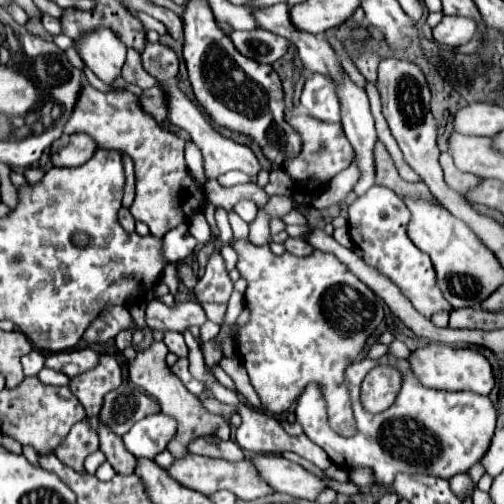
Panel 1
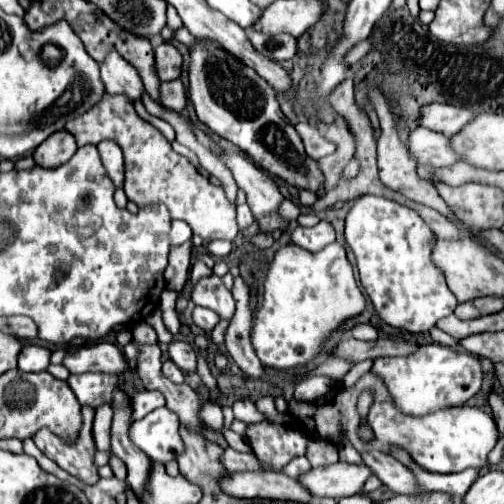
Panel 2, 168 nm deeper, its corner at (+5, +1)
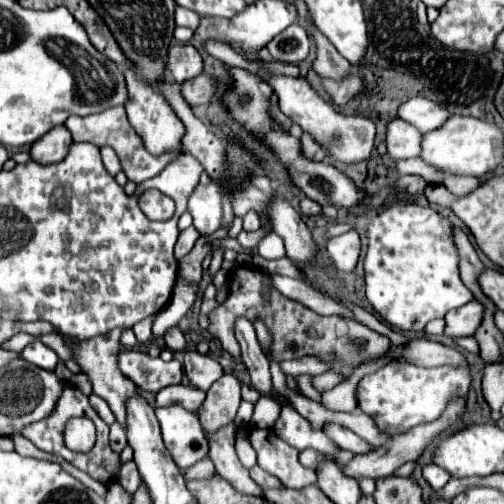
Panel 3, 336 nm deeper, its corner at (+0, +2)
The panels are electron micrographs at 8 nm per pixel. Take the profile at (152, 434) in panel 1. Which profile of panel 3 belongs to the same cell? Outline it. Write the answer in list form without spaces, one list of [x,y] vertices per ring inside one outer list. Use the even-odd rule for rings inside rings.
[[[171,405],[155,409],[155,415],[161,425],[163,443],[177,467],[187,469],[207,457],[207,437],[195,413]]]

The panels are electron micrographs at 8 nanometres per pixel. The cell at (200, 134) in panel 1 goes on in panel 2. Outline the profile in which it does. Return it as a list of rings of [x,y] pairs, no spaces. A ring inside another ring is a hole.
[[[222,150],[220,160],[232,170],[238,188],[246,192],[248,206],[254,214],[254,220],[258,222],[258,228],[262,232],[288,230],[290,220],[282,218],[278,212],[278,206],[284,200],[284,196],[280,194],[276,182],[272,182],[272,178],[252,160],[230,150]]]

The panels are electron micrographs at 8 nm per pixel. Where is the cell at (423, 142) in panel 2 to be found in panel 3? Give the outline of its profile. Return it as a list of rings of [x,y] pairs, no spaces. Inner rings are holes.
[[[403,119],[387,125],[387,151],[393,159],[421,157],[421,131]]]

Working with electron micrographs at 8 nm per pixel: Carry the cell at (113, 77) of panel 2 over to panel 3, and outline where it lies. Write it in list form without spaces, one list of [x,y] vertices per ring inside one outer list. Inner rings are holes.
[[[133,67],[125,69],[125,83],[127,83],[127,101],[125,101],[125,111],[129,117],[129,123],[135,127],[135,131],[141,135],[145,147],[149,149],[149,153],[163,153],[169,149],[179,151],[181,145],[181,137],[185,133],[185,127],[181,125],[181,121],[177,119],[177,115],[173,113],[171,105],[167,103],[167,99],[161,93],[155,93],[155,89],[141,81],[137,77],[137,73],[133,71]]]

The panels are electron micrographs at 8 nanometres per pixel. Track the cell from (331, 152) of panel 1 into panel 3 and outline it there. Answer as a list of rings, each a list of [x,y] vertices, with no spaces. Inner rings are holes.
[[[303,133],[303,137],[301,137],[301,145],[303,145],[303,149],[305,149],[305,155],[307,157],[313,157],[315,161],[323,161],[325,157],[327,157],[327,153],[325,153],[325,149],[309,135],[309,133]]]

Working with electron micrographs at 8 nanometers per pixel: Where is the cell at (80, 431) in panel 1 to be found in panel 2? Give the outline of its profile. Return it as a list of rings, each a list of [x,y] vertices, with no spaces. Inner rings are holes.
[[[82,406],[82,416],[84,416],[84,426],[80,430],[80,438],[72,446],[62,444],[62,440],[50,434],[48,428],[38,430],[32,436],[32,440],[50,460],[60,464],[68,474],[76,476],[84,484],[96,484],[100,476],[98,476],[98,466],[94,464],[94,454],[96,454],[96,444],[92,438],[94,410],[90,406]]]

